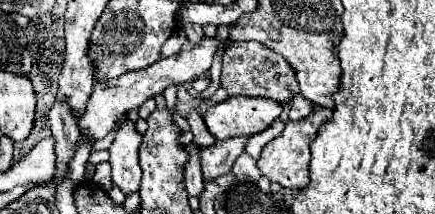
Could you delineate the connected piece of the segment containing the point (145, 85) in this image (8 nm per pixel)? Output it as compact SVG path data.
M203 37L201 43L187 41L177 55L171 55L167 59L159 59L159 61L155 61L153 65L149 65L145 69L123 73L121 77L111 79L107 83L97 83L93 87L93 93L91 93L89 101L87 101L87 109L81 115L81 121L77 121L79 123L81 137L87 139L87 141L91 141L91 143L95 143L95 141L103 139L113 129L113 125L117 123L117 119L125 111L143 105L149 97L161 93L169 85L181 85L185 81L193 81L195 77L201 77L203 73L207 73L211 69L211 63L213 63L215 53L221 51L221 49L225 49L225 47L229 47L229 43L231 41L227 41L225 45L219 45L217 37L211 37L211 39L209 37Z

